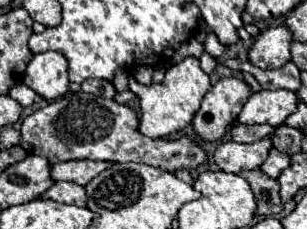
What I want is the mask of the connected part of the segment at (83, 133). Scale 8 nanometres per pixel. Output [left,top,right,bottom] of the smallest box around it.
[20,92,206,172]

